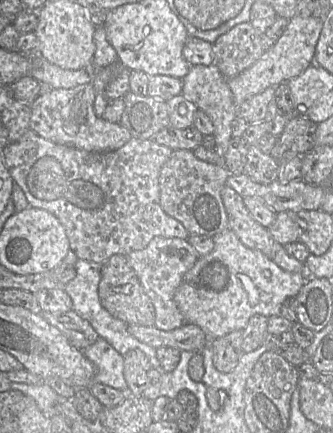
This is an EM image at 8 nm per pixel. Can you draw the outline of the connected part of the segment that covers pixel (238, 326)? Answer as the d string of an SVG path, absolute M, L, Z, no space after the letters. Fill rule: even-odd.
M229 228L216 234L213 241L213 250L196 261L184 275L174 294L174 301L186 324L200 327L209 343L233 331L243 330L250 318L255 315L267 318L280 316L283 302L290 297L295 297L308 278L304 273L284 271L262 252L246 247Z

